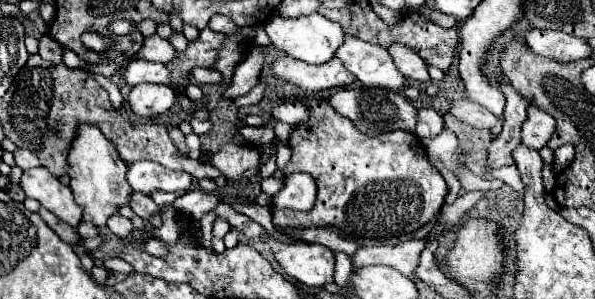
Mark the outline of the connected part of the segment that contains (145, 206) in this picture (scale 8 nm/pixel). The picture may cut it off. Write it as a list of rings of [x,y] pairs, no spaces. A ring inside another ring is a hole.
[[[132,192],[132,194],[130,194],[130,208],[132,208],[134,214],[138,214],[142,220],[150,220],[152,214],[158,212],[158,204],[154,204],[150,196],[140,194],[140,192]]]

